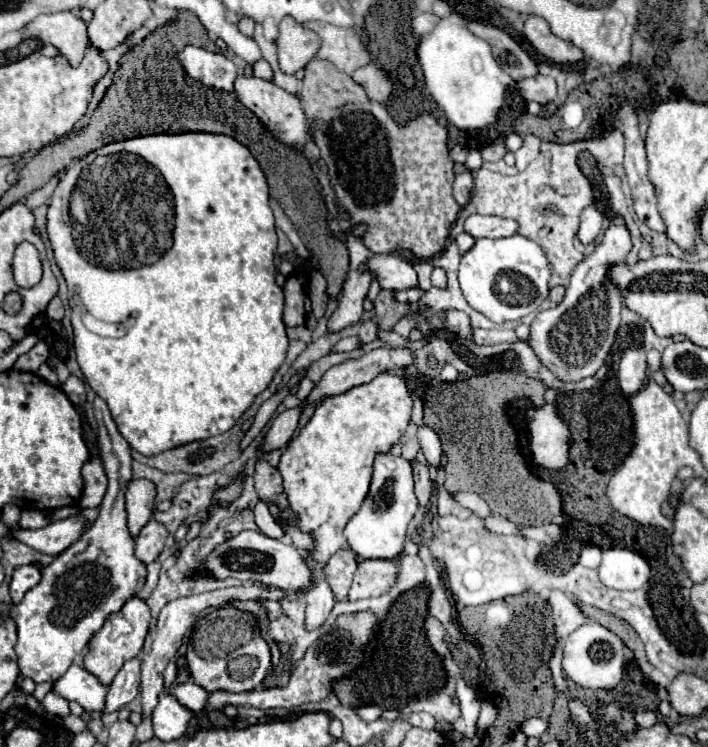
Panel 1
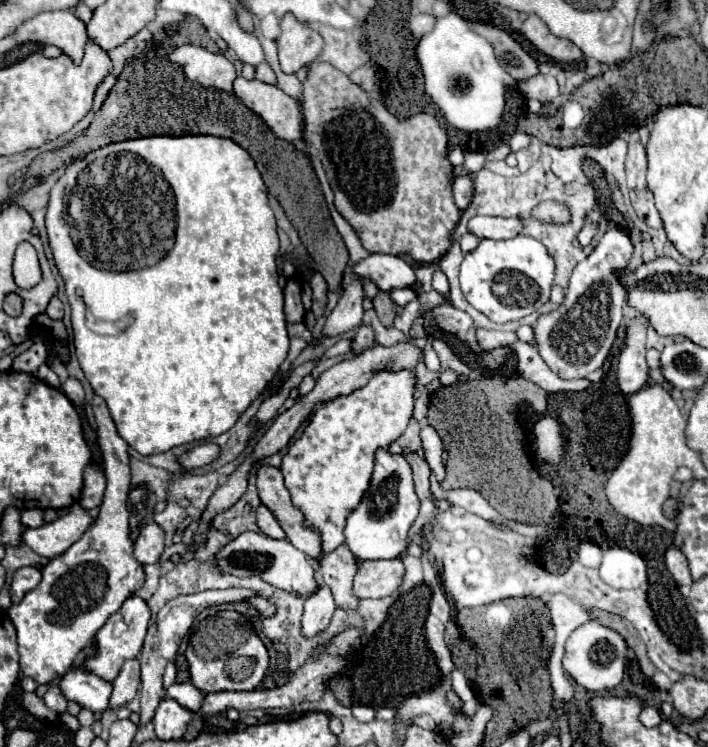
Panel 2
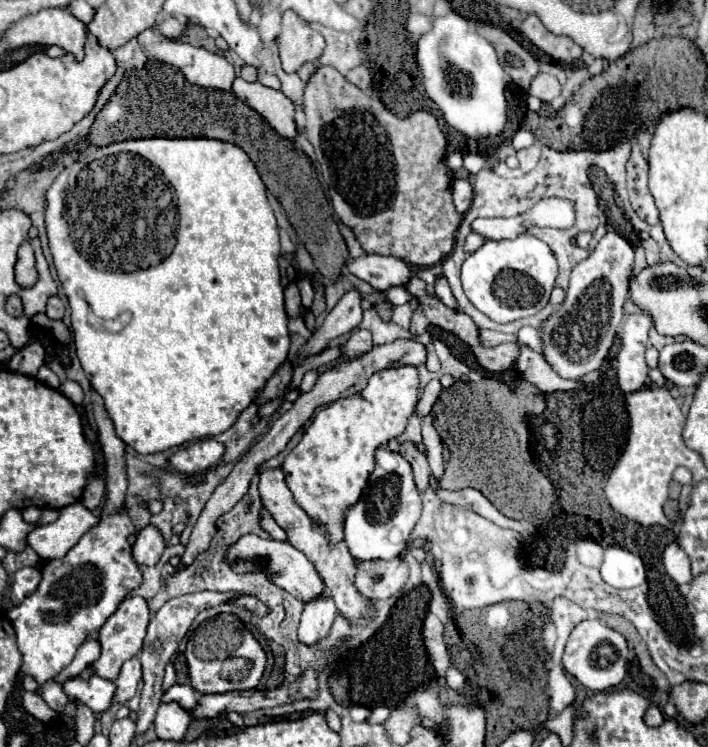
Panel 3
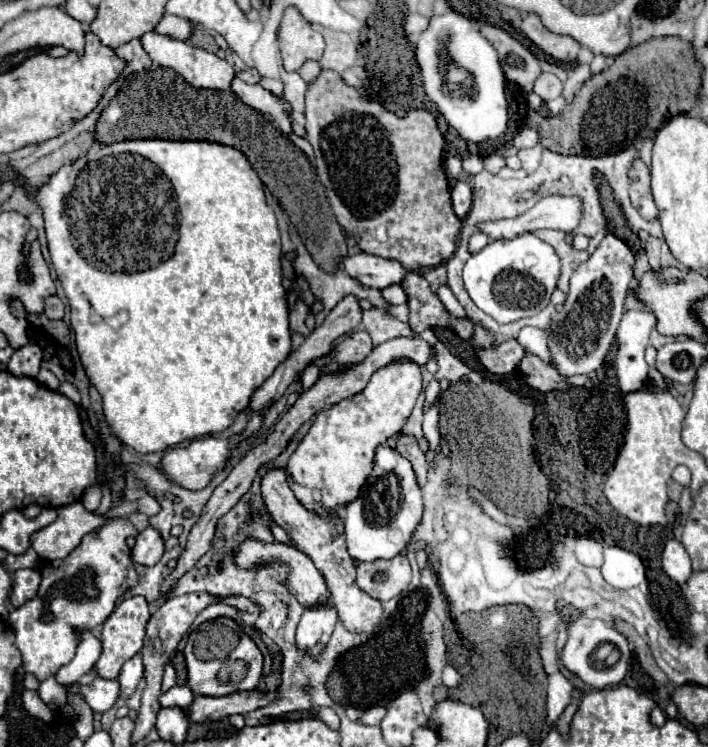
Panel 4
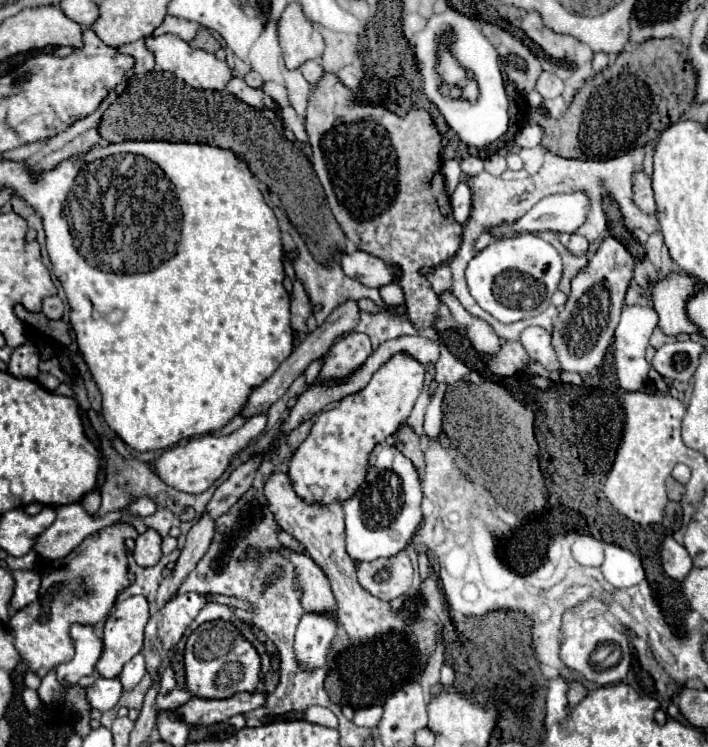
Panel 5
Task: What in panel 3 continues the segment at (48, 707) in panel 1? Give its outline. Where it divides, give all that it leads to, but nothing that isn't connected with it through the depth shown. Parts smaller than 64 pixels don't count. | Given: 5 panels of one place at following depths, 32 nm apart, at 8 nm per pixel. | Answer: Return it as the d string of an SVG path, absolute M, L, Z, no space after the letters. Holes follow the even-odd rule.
M54 680L46 682L46 684L40 688L40 696L42 696L44 702L46 702L52 710L56 710L56 712L62 712L64 706L66 706L66 702L68 702L62 686L60 686L58 682L54 682Z

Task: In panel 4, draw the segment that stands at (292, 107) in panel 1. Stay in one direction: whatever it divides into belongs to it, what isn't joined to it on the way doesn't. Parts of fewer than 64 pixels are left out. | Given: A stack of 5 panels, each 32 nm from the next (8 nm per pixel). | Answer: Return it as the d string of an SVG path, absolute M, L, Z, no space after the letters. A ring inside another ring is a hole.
M238 76L232 80L230 88L244 104L266 114L272 120L272 124L276 124L276 128L280 128L280 132L284 132L286 136L292 134L292 122L290 122L292 106L286 98L272 94L270 90L262 88L260 84L246 84Z

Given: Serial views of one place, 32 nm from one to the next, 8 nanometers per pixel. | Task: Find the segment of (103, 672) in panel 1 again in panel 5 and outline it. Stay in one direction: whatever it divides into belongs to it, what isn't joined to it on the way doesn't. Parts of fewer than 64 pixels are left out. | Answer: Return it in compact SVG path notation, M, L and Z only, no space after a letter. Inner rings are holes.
M130 596L124 602L118 602L114 612L108 616L104 624L104 636L102 636L102 656L96 664L96 670L100 672L102 678L116 678L122 670L122 666L142 650L142 640L144 640L144 626L150 618L150 608L148 600L144 596Z

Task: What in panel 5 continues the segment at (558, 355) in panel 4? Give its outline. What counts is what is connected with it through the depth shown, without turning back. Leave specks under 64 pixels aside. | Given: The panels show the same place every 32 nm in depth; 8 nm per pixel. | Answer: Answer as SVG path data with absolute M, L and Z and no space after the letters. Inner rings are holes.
M606 236L588 264L572 278L572 290L564 306L564 312L568 312L568 328L554 330L552 334L552 348L558 356L562 372L586 376L602 366L604 354L612 344L612 336L620 320L626 290L632 282L632 268L634 256L628 248L614 236Z

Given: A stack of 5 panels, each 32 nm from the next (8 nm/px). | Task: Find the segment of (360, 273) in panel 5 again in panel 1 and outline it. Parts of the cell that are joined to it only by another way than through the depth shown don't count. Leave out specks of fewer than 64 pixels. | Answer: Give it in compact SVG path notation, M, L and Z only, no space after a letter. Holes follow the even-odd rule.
M376 254L362 268L370 268L382 288L408 290L418 286L418 274L410 262L402 262L390 254Z

